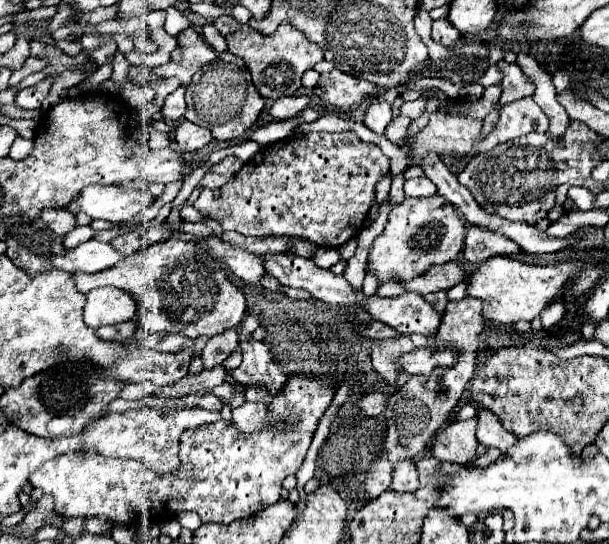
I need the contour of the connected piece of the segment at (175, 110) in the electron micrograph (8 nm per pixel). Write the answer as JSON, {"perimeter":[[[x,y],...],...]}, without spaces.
{"perimeter":[[[180,86],[176,92],[172,92],[166,102],[164,102],[164,108],[162,108],[162,116],[164,118],[172,118],[172,120],[180,120],[186,112],[186,100],[184,100],[184,92],[186,92],[186,86]]]}

